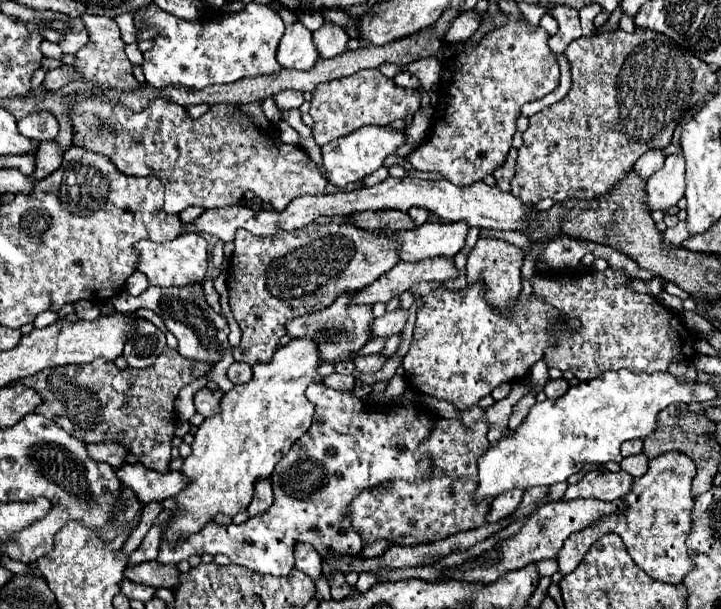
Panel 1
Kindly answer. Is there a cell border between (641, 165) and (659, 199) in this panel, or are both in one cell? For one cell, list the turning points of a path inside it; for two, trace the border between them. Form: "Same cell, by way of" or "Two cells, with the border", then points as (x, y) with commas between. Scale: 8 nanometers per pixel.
Two cells, with the border (646, 180), (652, 177), (652, 175), (656, 173), (656, 171), (659, 171), (664, 166), (666, 156)

